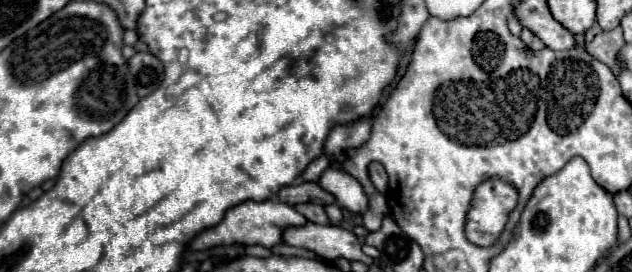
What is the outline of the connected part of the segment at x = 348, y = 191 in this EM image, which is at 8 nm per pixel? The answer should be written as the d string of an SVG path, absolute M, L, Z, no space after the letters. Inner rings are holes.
M326 168L326 172L320 176L318 184L336 196L338 204L348 208L350 212L364 214L368 210L368 196L364 194L360 182L352 178L350 174L344 174L340 168Z

